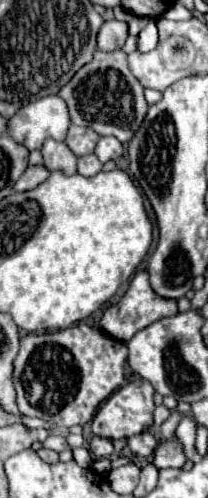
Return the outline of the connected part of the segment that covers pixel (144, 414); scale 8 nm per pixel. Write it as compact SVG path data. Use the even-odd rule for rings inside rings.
M134 380L128 382L126 386L118 388L96 412L94 420L92 420L92 432L94 436L100 438L108 438L108 440L118 440L118 438L128 438L134 434L144 432L146 428L152 426L152 414L154 414L154 388L148 380Z

